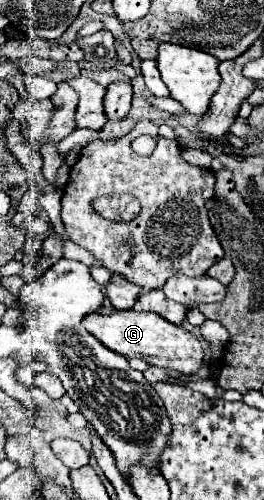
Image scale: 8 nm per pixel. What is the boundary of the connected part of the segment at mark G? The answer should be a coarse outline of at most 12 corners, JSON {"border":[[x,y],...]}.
{"border":[[152,312],[84,316],[84,328],[126,358],[192,374],[200,340]]}

